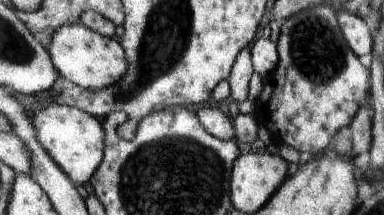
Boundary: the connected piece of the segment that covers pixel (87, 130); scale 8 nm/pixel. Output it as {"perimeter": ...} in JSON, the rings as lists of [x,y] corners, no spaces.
{"perimeter":[[[50,102],[47,107],[36,112],[32,124],[36,129],[38,141],[44,145],[48,155],[58,163],[60,169],[71,178],[75,186],[89,183],[104,157],[102,122],[98,123],[90,113],[76,107]]]}

